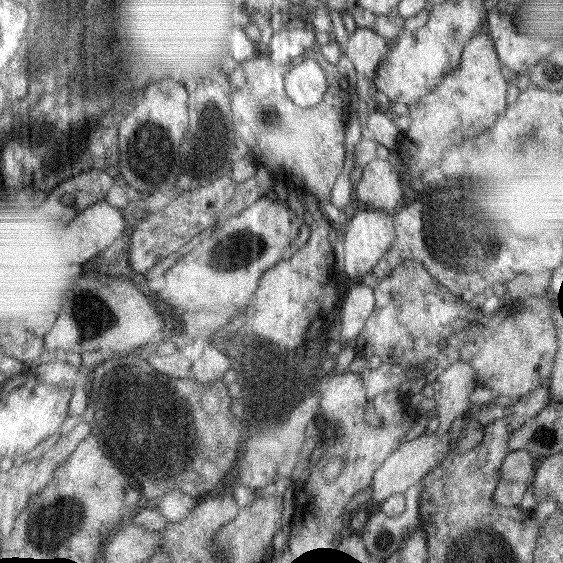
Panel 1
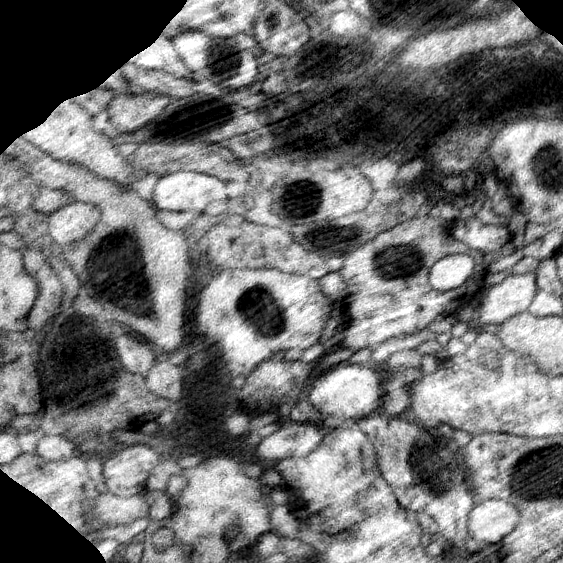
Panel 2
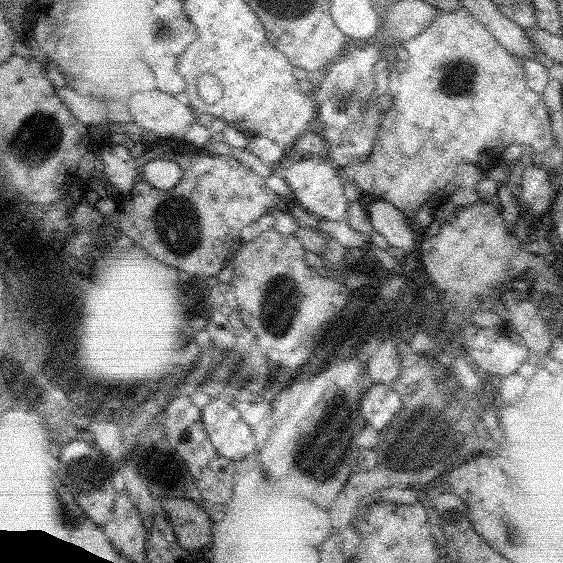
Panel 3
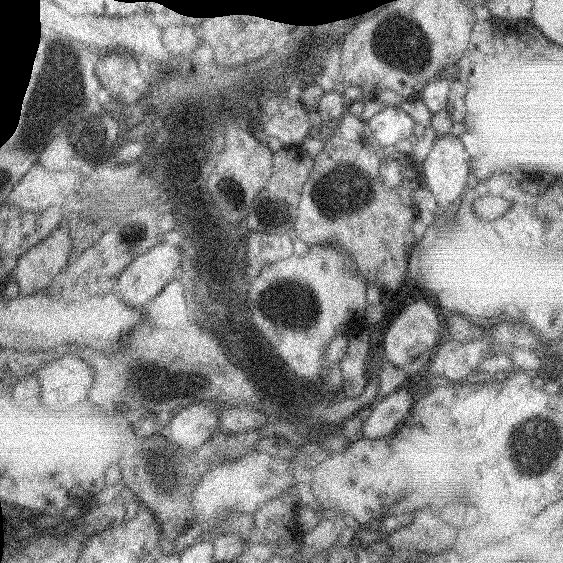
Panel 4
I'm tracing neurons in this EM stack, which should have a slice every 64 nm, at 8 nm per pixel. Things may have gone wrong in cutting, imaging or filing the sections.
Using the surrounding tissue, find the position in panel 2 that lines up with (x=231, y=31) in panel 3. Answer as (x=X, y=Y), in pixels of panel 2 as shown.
(x=527, y=408)

